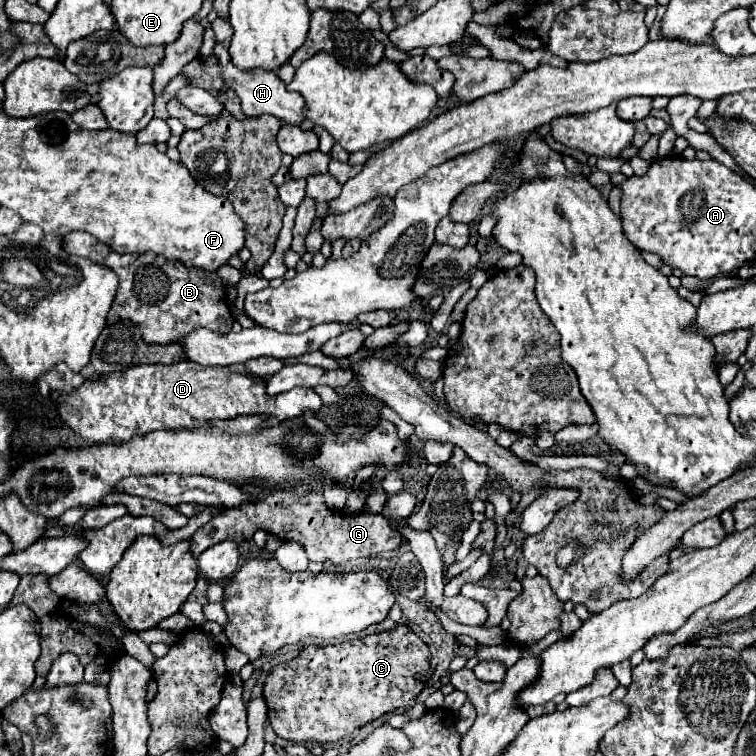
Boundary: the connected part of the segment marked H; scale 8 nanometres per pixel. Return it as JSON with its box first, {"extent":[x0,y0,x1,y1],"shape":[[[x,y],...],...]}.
{"extent":[213,18,305,124],"shape":[[[217,18],[213,22],[213,30],[215,30],[215,38],[217,38],[217,44],[215,44],[215,54],[219,56],[219,66],[223,70],[223,78],[225,78],[225,84],[231,86],[237,96],[241,98],[241,106],[243,106],[243,112],[245,116],[261,116],[261,114],[271,114],[279,120],[283,120],[285,124],[301,124],[305,120],[305,102],[303,102],[303,96],[301,94],[295,94],[295,92],[289,92],[285,88],[285,84],[279,80],[279,76],[275,72],[265,72],[265,70],[237,70],[237,66],[233,66],[231,58],[229,58],[229,42],[231,42],[231,24],[227,18]]]}

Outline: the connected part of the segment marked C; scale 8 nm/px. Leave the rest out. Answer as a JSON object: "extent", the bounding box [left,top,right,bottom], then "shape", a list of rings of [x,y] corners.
{"extent":[263,624,431,742],"shape":[[[405,624],[365,638],[351,638],[333,646],[305,646],[291,662],[273,666],[263,684],[263,696],[269,708],[269,724],[279,738],[291,742],[339,742],[349,738],[353,730],[369,724],[371,720],[407,706],[425,686],[415,678],[415,674],[425,674],[429,670],[429,658],[431,654],[427,644]]]}

